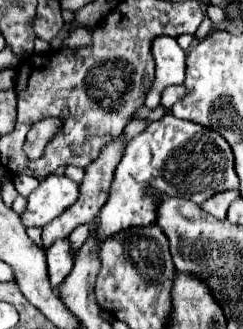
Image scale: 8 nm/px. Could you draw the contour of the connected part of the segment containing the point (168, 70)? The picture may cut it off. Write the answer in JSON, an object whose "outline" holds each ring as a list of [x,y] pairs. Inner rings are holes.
{"outline":[[[157,36],[151,44],[155,58],[155,80],[151,96],[146,96],[145,106],[153,110],[160,105],[161,92],[167,86],[181,84],[185,80],[185,52],[171,36]]]}

